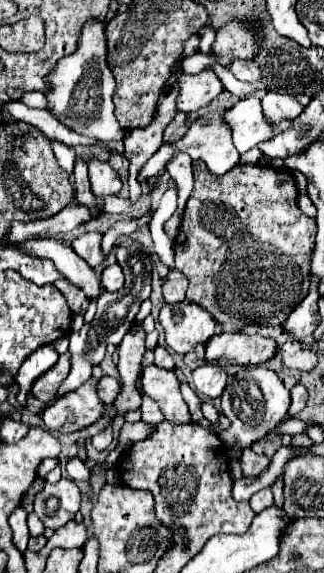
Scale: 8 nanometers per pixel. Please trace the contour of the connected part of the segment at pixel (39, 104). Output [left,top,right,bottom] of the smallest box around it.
[20,92,48,109]

